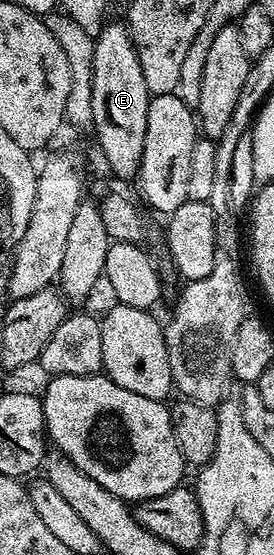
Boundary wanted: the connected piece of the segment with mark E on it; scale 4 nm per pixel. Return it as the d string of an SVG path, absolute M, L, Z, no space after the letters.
M105 21L100 33L94 38L94 76L92 77L92 103L94 104L94 112L92 113L91 129L96 130L96 142L100 145L100 150L104 153L104 162L112 169L112 174L116 178L132 178L135 179L140 172L140 161L142 160L142 148L146 144L146 112L148 111L149 92L146 88L146 79L142 76L142 64L138 64L138 52L134 52L134 44L128 35L128 27L123 21L112 22Z

